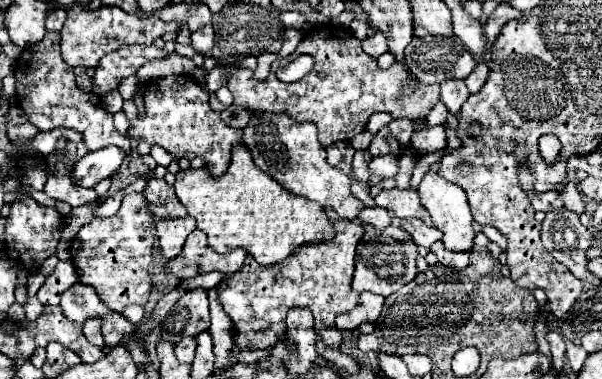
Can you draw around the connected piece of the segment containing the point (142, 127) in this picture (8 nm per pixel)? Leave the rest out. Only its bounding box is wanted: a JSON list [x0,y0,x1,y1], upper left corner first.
[128,75,242,177]

